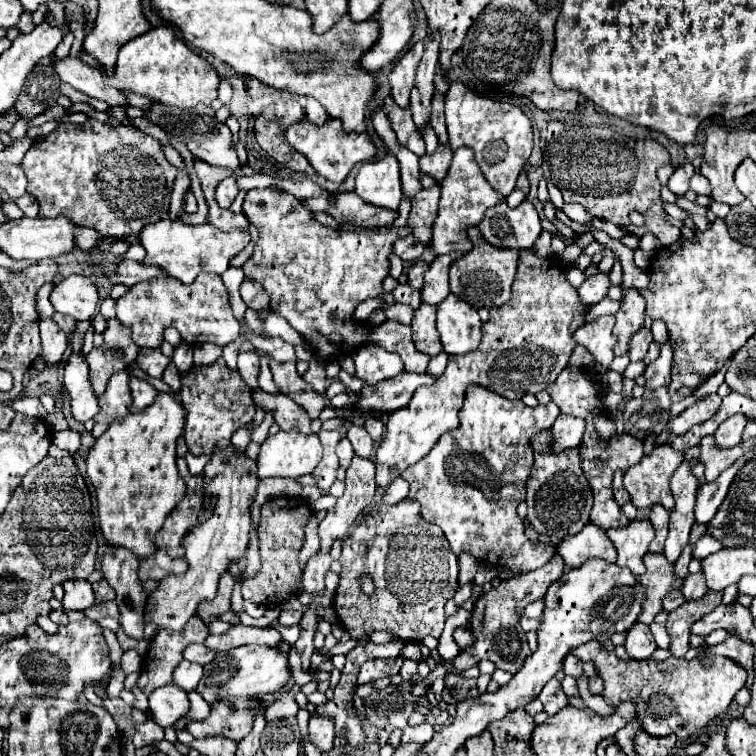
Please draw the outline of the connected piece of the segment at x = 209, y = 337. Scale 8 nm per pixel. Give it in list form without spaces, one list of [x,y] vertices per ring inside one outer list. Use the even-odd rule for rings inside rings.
[[[197,275],[195,283],[191,285],[179,283],[179,279],[171,277],[141,281],[129,287],[129,291],[117,299],[117,317],[133,331],[133,339],[139,347],[151,349],[161,345],[165,327],[175,327],[191,345],[227,345],[239,337],[239,323],[231,315],[229,293],[219,275]]]

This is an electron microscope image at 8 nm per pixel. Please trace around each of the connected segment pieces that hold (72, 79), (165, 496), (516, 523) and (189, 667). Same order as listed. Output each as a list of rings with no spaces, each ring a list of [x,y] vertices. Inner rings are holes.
[[[55,57],[51,67],[61,81],[69,83],[77,91],[83,91],[85,95],[99,99],[99,101],[105,101],[109,105],[127,107],[123,93],[105,83],[101,69],[93,69],[93,67],[85,65],[79,57],[65,57],[65,59]]]
[[[159,393],[155,403],[139,413],[129,413],[107,427],[107,431],[97,437],[95,445],[87,453],[87,477],[95,489],[97,513],[101,521],[101,531],[109,547],[125,547],[137,553],[139,559],[151,557],[155,549],[155,535],[161,529],[165,517],[175,509],[175,505],[185,497],[185,479],[177,471],[175,445],[177,437],[185,429],[185,409],[173,395]]]
[[[479,385],[467,387],[465,403],[459,411],[461,425],[455,431],[441,435],[429,455],[423,457],[423,461],[419,461],[417,465],[407,467],[407,471],[403,471],[401,475],[411,485],[409,497],[421,503],[421,515],[429,523],[435,523],[443,529],[451,551],[455,551],[457,555],[461,551],[469,551],[483,563],[491,563],[495,567],[511,567],[513,571],[535,571],[543,567],[551,559],[551,555],[555,555],[553,547],[545,543],[533,545],[525,537],[523,523],[515,509],[525,499],[525,483],[533,465],[531,437],[549,429],[559,413],[561,411],[555,403],[527,407],[521,399],[511,401]]]
[[[183,660],[173,672],[173,682],[187,694],[196,689],[204,673],[203,666]]]

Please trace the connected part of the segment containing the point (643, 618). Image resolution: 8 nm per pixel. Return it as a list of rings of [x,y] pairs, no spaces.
[[[647,553],[643,557],[647,571],[639,577],[639,583],[647,587],[647,599],[637,621],[649,625],[661,611],[661,601],[671,589],[679,589],[683,579],[675,577],[675,565],[667,561],[663,553]]]

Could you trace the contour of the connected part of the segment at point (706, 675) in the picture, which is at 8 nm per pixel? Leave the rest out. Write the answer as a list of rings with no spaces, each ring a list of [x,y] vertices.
[[[589,641],[583,647],[575,647],[571,655],[593,661],[597,673],[605,681],[603,697],[609,705],[621,701],[633,701],[637,705],[637,719],[649,735],[675,733],[679,739],[687,739],[703,729],[713,717],[727,711],[737,691],[747,681],[747,671],[739,663],[723,657],[695,657],[691,661],[683,657],[669,657],[667,661],[623,661],[615,653],[607,653],[601,643]]]

